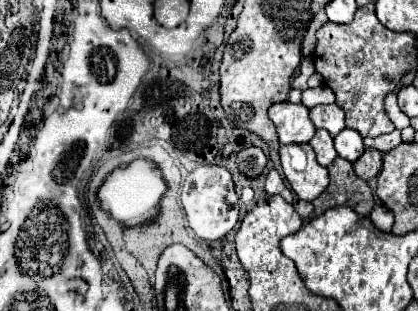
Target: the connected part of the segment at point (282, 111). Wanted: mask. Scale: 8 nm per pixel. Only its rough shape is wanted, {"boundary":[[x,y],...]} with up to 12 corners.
{"boundary":[[274,103],[270,119],[280,143],[314,137],[310,109],[302,103]]}

